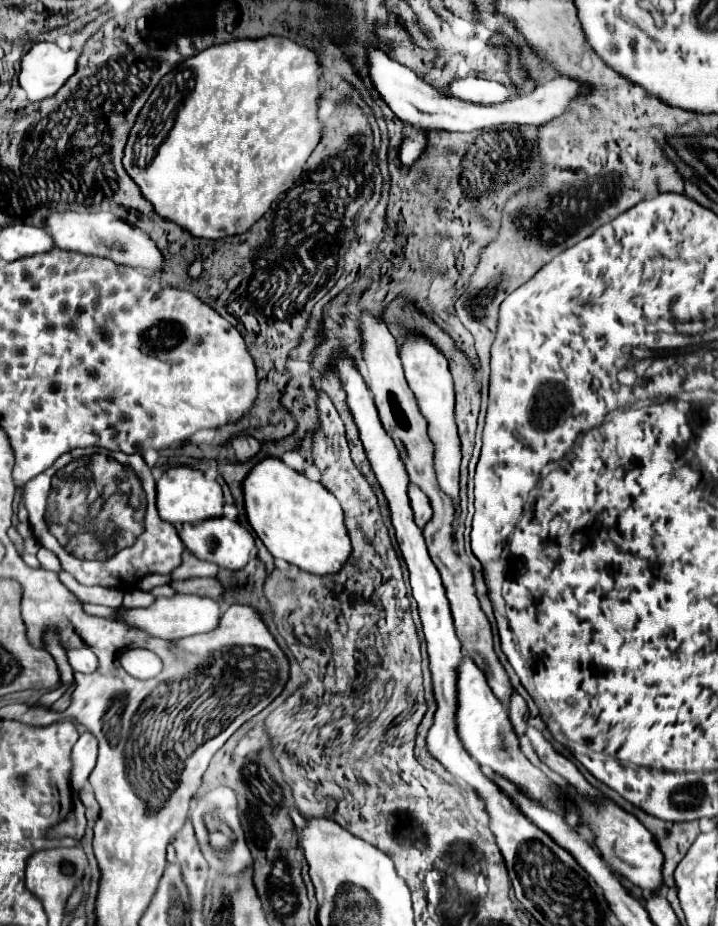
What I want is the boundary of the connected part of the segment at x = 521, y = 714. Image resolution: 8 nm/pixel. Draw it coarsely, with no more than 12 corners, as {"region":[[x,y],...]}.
{"region":[[511,693],[507,711],[515,733],[525,733],[529,717],[525,699]]}

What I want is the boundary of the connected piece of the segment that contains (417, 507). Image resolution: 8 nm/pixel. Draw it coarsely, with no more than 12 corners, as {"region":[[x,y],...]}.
{"region":[[409,485],[415,523],[423,529],[433,517],[431,501],[417,485]]}

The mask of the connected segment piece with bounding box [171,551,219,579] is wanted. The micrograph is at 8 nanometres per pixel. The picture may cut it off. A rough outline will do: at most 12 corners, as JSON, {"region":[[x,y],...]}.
{"region":[[183,551],[183,561],[173,569],[173,579],[215,577],[217,565]]}

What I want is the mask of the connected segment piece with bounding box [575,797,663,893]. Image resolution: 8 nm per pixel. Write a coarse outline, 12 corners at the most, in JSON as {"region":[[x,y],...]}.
{"region":[[587,813],[609,867],[643,893],[663,887],[663,853],[631,813]]}

